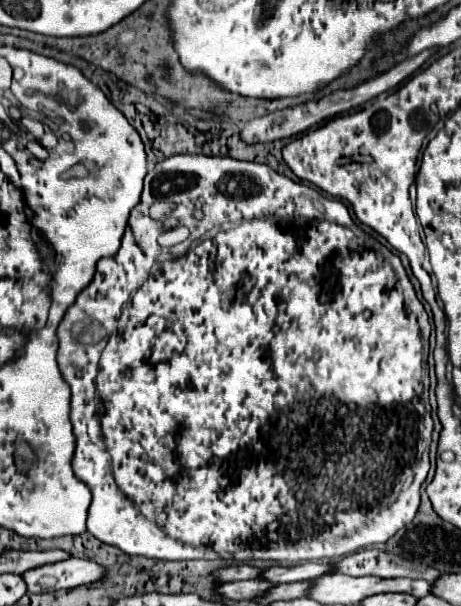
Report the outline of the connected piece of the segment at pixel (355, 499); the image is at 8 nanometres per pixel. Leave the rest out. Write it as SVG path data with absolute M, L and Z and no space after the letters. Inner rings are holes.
M180 154L158 162L146 174L140 204L136 204L130 212L130 220L120 250L114 256L102 258L98 262L94 280L86 290L80 292L80 296L68 310L82 312L84 308L120 308L120 314L110 314L102 320L88 318L88 330L84 338L72 338L70 332L62 336L58 326L58 366L62 378L68 382L72 390L70 418L76 437L72 468L75 476L92 490L92 506L88 512L90 534L94 534L104 544L118 546L130 556L146 556L156 560L224 558L234 562L308 562L334 560L346 554L354 554L356 550L362 550L372 544L384 544L390 540L390 536L394 536L400 528L414 520L420 506L420 486L430 470L428 446L422 438L422 432L432 430L432 422L424 422L428 410L424 410L426 402L422 396L428 396L430 387L427 360L431 324L423 304L406 276L399 256L382 256L382 252L378 252L372 246L382 244L356 226L344 202L326 198L324 194L302 182L292 182L290 178L280 176L266 164L204 154ZM158 200L174 204L176 208L170 212L170 216L176 218L178 224L190 228L190 246L196 246L188 246L186 254L164 250L156 242L156 238L164 232L164 220L154 220L150 216L150 206ZM196 210L202 212L202 218L194 216ZM396 276L402 288L396 286ZM368 402L396 402L396 406L388 406L388 410L372 406L372 410L368 410L364 418L348 418L348 406L368 406Z

